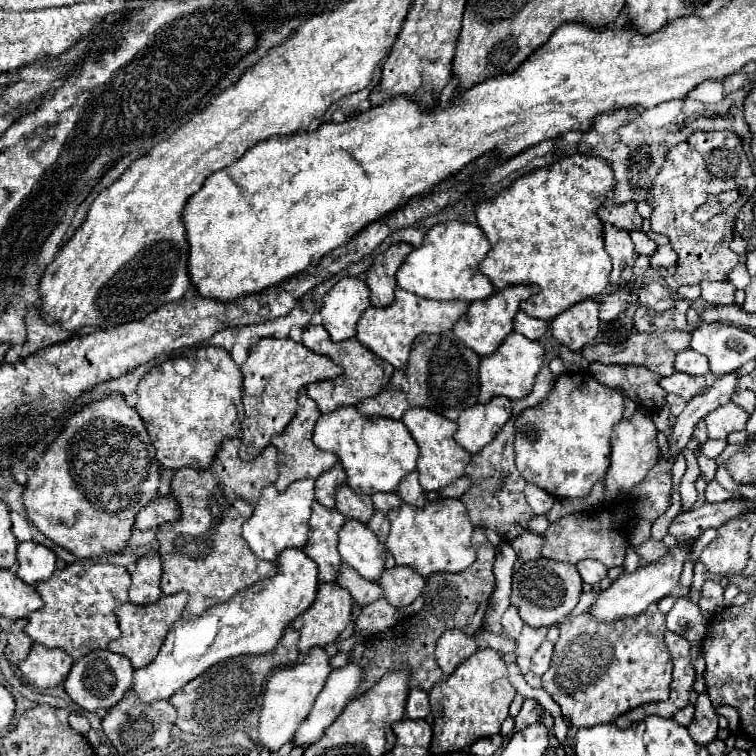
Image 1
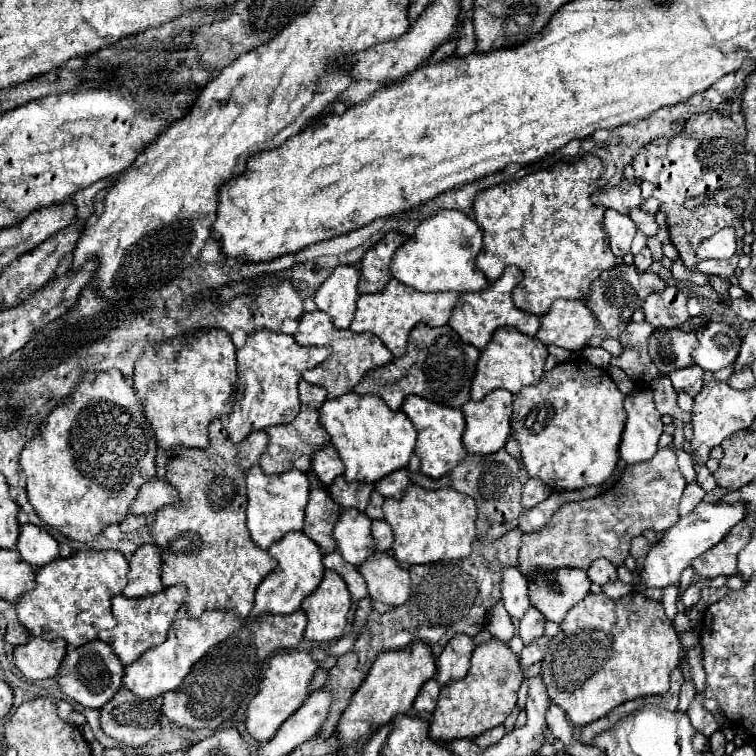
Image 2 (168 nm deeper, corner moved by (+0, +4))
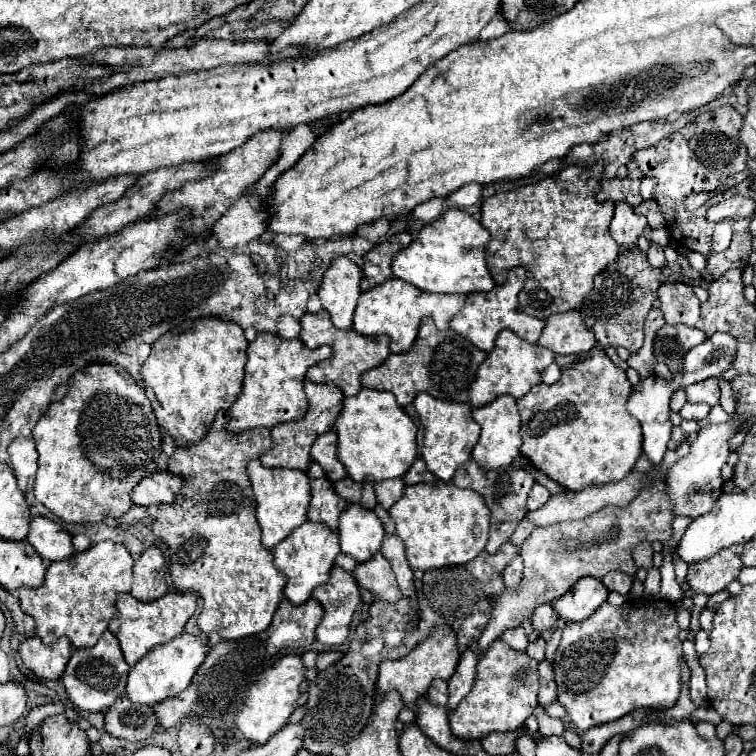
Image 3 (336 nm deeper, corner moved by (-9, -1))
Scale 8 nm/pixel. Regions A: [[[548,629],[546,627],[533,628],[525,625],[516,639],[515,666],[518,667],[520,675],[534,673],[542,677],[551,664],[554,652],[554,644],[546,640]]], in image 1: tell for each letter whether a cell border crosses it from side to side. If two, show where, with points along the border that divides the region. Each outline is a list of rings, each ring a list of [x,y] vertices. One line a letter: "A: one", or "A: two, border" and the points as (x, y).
A: two, border (545, 639), (530, 658), (530, 671)

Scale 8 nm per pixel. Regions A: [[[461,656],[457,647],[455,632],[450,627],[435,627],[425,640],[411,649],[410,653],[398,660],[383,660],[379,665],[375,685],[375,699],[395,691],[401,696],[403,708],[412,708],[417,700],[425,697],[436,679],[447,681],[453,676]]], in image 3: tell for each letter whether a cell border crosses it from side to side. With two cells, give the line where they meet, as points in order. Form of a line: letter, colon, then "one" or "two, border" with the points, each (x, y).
A: one

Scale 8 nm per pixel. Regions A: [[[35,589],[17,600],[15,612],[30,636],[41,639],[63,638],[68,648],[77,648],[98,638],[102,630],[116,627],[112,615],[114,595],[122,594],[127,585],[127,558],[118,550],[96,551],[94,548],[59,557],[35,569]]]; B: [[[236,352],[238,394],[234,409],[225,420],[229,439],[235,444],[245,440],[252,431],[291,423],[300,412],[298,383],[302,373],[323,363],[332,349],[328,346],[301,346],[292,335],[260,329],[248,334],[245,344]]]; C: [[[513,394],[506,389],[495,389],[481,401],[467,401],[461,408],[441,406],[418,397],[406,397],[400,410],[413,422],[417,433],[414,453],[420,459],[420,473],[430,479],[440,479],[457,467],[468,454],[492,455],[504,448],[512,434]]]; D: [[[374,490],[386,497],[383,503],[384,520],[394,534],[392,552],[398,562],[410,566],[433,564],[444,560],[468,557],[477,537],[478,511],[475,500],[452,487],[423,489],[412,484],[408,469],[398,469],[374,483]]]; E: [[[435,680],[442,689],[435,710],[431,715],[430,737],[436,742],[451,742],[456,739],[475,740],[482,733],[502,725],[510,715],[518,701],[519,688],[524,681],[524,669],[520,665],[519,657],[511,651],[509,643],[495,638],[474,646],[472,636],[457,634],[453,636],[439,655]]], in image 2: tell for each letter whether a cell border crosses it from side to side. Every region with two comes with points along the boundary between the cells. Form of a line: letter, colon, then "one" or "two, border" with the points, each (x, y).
A: one
B: one
C: two, border (461, 408), (460, 411), (465, 421), (461, 439), (462, 445), (468, 453)
D: two, border (411, 483), (399, 498), (386, 498)
E: two, border (474, 646), (470, 655), (469, 668), (464, 677), (452, 680), (442, 687)

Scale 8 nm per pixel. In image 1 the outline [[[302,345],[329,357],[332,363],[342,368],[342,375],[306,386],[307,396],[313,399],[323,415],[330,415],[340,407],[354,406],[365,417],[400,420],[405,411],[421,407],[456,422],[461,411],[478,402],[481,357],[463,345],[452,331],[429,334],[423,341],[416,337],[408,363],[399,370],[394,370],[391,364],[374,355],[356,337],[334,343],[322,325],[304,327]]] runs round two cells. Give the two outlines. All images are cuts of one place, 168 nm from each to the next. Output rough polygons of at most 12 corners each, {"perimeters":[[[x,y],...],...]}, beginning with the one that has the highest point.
{"perimeters":[[[307,325],[302,345],[342,368],[306,386],[323,415],[387,388],[394,368],[356,337]],[[454,332],[416,337],[387,388],[354,407],[456,422],[477,404],[480,355]]]}

